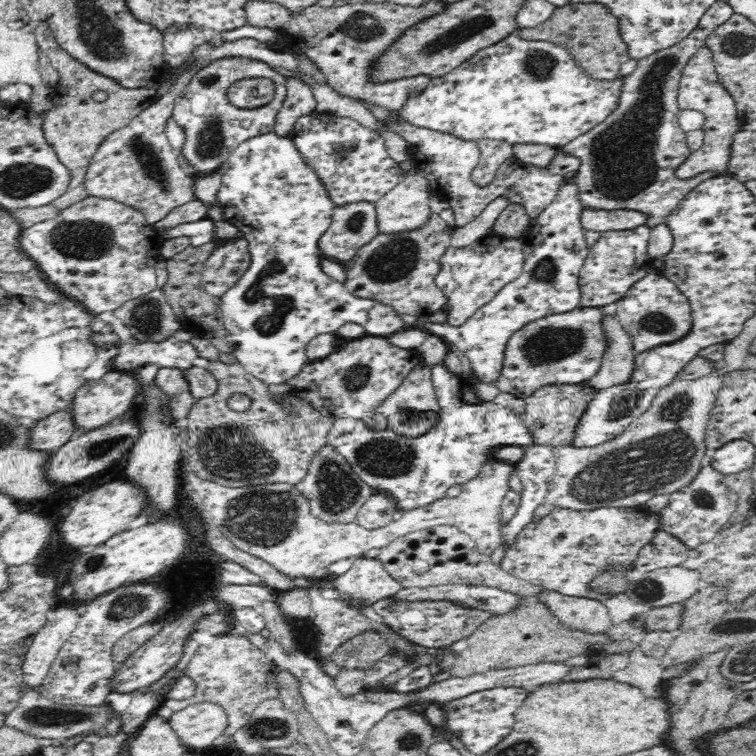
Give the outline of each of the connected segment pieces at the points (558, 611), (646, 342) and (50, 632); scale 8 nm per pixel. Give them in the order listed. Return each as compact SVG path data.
M547 589L535 599L542 601L562 621L564 627L571 630L597 635L606 633L613 626L602 601L590 597L566 596Z
M648 273L611 307L613 315L632 340L636 354L682 340L693 325L690 301L682 291L661 274Z
M74 603L56 606L56 616L33 636L22 664L24 687L36 688L42 684L58 652L77 626L79 608Z

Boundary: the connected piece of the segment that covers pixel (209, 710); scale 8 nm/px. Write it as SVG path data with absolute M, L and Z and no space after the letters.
M196 703L174 711L168 724L184 746L194 751L209 747L218 736L222 736L228 724L228 715L216 703Z

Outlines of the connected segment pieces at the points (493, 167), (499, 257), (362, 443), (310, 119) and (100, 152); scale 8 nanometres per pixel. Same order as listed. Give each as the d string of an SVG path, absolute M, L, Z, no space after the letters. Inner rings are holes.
M482 139L477 142L480 150L479 163L472 170L471 179L478 186L490 184L503 162L514 158L513 146L498 140Z
M496 233L476 240L474 244L454 248L450 246L442 258L440 269L434 282L446 295L447 303L444 308L447 323L450 326L464 324L484 304L488 304L512 280L516 280L522 272L525 249L520 239L512 239Z
M444 364L435 365L431 370L435 395L441 401L441 408L438 422L428 432L417 437L406 437L388 428L379 431L371 429L367 420L341 417L331 420L331 427L327 434L327 443L344 456L359 478L366 482L375 493L392 494L397 500L400 512L430 505L434 500L446 497L447 491L454 486L464 487L470 480L477 478L480 470L491 460L490 454L496 448L500 446L525 448L533 444L529 428L523 423L520 415L493 402L465 404L460 394L462 380L449 372Z
M314 110L296 120L290 138L302 155L304 164L324 183L335 206L374 203L400 184L404 176L404 171L388 154L378 131L366 128L354 119Z
M190 67L178 75L169 91L159 96L130 124L106 136L102 145L94 152L88 168L84 186L90 196L114 199L119 203L138 209L148 224L153 225L190 200L194 200L194 179L178 162L177 153L173 151L169 139L165 135L168 118L173 116L175 100L184 90L184 86L198 74L200 68Z

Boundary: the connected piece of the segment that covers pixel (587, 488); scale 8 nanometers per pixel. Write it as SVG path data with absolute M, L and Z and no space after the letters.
M712 375L704 376L697 380L675 380L674 383L660 388L658 394L654 396L654 401L650 409L643 416L634 420L632 424L629 424L620 436L593 447L560 447L560 504L554 504L553 506L569 508L570 510L588 511L594 508L632 508L632 506L644 505L650 498L654 498L654 496L658 496L658 494L674 494L674 492L678 492L678 490L690 485L699 474L698 472L700 472L700 468L702 468L702 458L706 456L707 446L706 443L704 443L704 438L706 438L706 426L708 426L708 418L710 418L710 414L717 400L716 394L718 394L718 390L722 388L722 382L722 377Z

